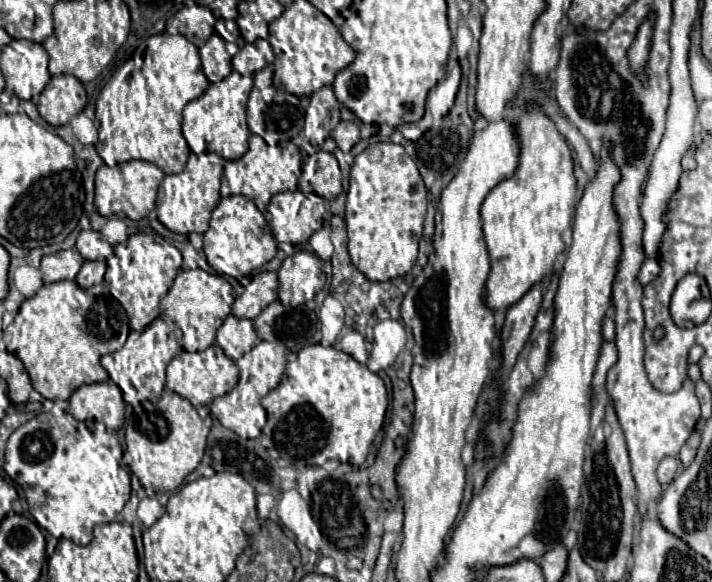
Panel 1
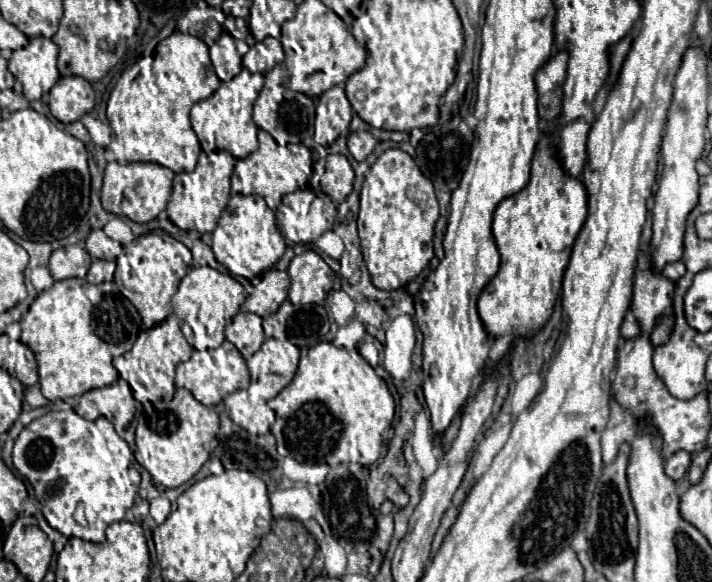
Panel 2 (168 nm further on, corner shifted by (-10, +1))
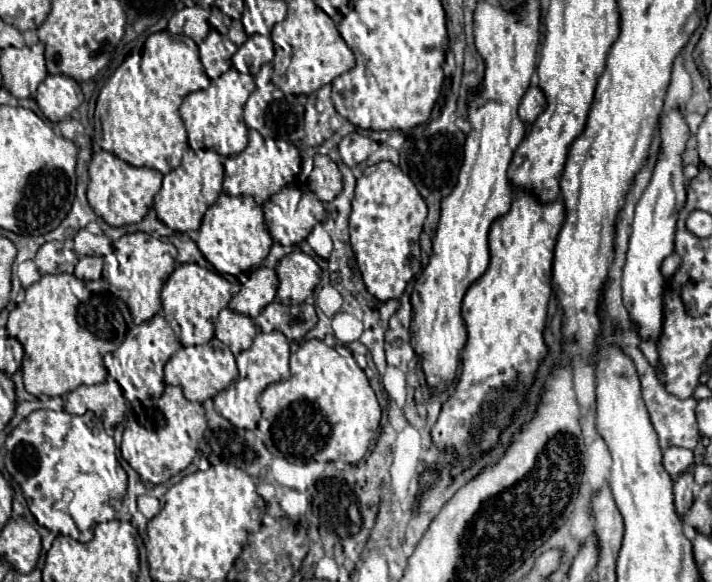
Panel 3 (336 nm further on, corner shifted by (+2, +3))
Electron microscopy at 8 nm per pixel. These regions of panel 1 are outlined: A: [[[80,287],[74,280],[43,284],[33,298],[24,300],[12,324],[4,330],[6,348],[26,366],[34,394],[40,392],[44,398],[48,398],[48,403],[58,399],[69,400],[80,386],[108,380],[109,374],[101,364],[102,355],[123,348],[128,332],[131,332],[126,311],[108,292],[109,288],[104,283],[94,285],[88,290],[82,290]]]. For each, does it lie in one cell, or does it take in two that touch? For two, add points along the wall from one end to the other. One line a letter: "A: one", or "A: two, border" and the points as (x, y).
A: one

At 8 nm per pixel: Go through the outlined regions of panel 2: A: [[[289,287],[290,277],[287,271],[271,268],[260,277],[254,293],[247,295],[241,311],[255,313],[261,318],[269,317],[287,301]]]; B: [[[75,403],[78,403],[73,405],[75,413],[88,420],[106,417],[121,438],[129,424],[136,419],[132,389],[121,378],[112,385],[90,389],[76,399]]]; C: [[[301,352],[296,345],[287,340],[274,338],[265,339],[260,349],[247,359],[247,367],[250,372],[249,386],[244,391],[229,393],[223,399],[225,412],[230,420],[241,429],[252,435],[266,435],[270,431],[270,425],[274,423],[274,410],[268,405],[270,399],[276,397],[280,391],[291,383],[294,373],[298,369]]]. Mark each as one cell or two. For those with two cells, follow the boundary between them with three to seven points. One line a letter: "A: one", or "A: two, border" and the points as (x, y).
A: one
B: one
C: one

